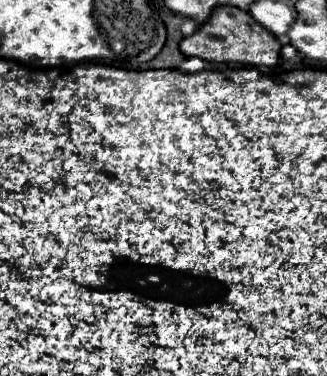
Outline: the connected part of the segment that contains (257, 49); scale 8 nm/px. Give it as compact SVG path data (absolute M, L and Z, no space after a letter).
M219 6L193 36L183 38L181 52L207 62L247 62L253 66L275 66L279 62L281 44L269 30L255 22L249 12L235 6Z

